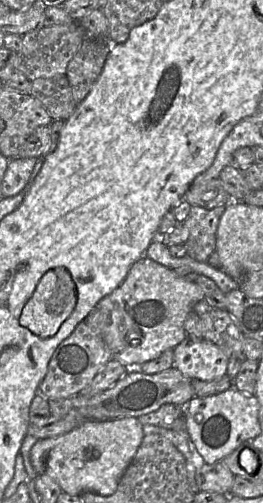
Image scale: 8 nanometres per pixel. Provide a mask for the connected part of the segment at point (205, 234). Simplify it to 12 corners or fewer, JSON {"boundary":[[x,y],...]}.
{"boundary":[[191,206],[182,223],[188,257],[208,261],[225,209]]}

